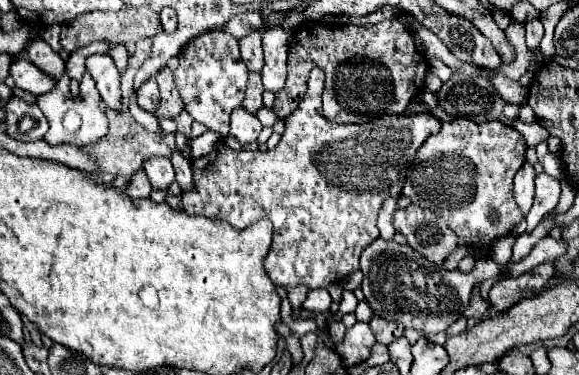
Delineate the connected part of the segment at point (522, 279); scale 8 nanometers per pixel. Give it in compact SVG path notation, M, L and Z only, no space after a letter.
M546 261L530 271L526 271L520 277L510 277L510 279L500 279L498 283L492 285L488 299L496 311L506 311L514 303L518 303L522 297L534 297L538 295L548 277L554 273L554 261Z

